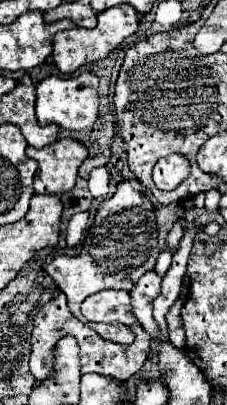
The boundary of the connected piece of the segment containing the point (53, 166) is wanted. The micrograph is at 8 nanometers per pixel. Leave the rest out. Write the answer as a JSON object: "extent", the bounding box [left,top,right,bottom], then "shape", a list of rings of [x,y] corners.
{"extent":[26,139,88,195],"shape":[[[58,139],[44,149],[28,147],[26,155],[38,161],[34,193],[62,195],[76,183],[78,167],[88,157],[88,149],[74,139]]]}

